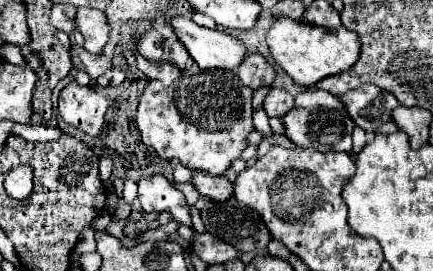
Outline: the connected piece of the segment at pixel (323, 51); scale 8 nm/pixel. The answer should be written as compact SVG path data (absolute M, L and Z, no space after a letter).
M279 17L273 21L267 33L267 45L275 59L275 63L299 85L311 87L323 77L341 73L349 69L359 57L359 37L355 31L345 27L339 29L323 29L315 25L307 25L301 21L293 21L289 17Z

